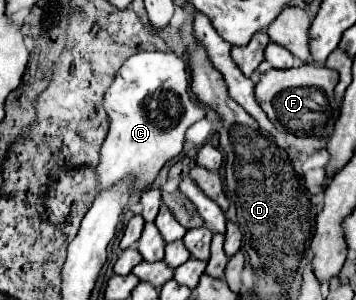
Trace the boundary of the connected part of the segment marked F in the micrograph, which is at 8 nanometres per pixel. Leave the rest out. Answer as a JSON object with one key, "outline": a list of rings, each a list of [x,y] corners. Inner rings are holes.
{"outline":[[[271,42],[265,50],[265,60],[273,66],[269,72],[263,72],[259,78],[259,84],[255,86],[255,98],[269,116],[269,120],[291,134],[297,136],[331,136],[335,120],[339,118],[339,106],[335,102],[335,86],[339,82],[339,74],[325,66],[315,64],[303,64],[299,68],[293,68],[297,64],[295,56]],[[275,68],[289,68],[289,70],[275,70]]]}

